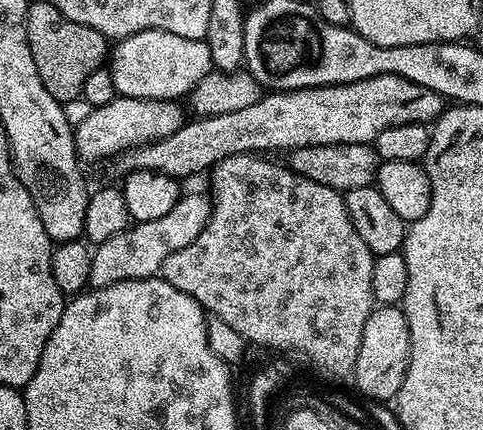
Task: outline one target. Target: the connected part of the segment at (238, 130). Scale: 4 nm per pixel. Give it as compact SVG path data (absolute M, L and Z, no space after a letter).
M393 74L348 84L326 84L288 92L268 91L253 106L220 116L191 118L165 138L117 157L120 173L153 170L166 176L195 176L242 152L271 152L274 148L308 148L326 144L371 144L389 126L430 125L443 112L445 97Z

